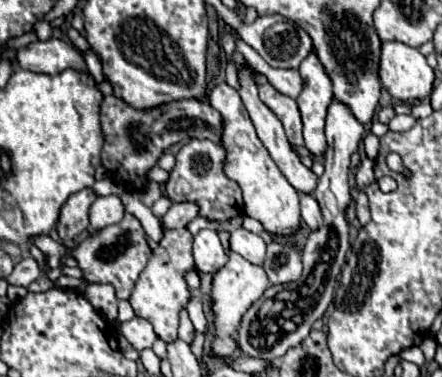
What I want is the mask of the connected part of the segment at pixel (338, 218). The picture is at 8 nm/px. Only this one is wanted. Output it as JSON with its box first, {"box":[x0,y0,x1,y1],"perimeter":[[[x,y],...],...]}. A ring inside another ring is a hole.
{"box":[239,99,365,359],"perimeter":[[[337,99],[331,101],[327,109],[327,153],[325,153],[325,173],[319,177],[315,199],[323,213],[323,225],[307,237],[307,243],[303,247],[303,275],[295,283],[287,285],[273,285],[269,287],[259,301],[255,301],[243,315],[239,325],[239,349],[257,359],[275,359],[285,355],[285,351],[297,343],[301,343],[309,331],[315,319],[321,319],[327,307],[333,301],[337,277],[341,273],[341,267],[345,263],[345,255],[349,251],[349,227],[345,223],[345,209],[351,201],[347,173],[349,173],[349,157],[353,151],[359,149],[359,141],[363,137],[365,129],[363,125],[351,115],[351,109],[345,103],[339,103]],[[265,303],[271,303],[273,309],[265,309]]]}

